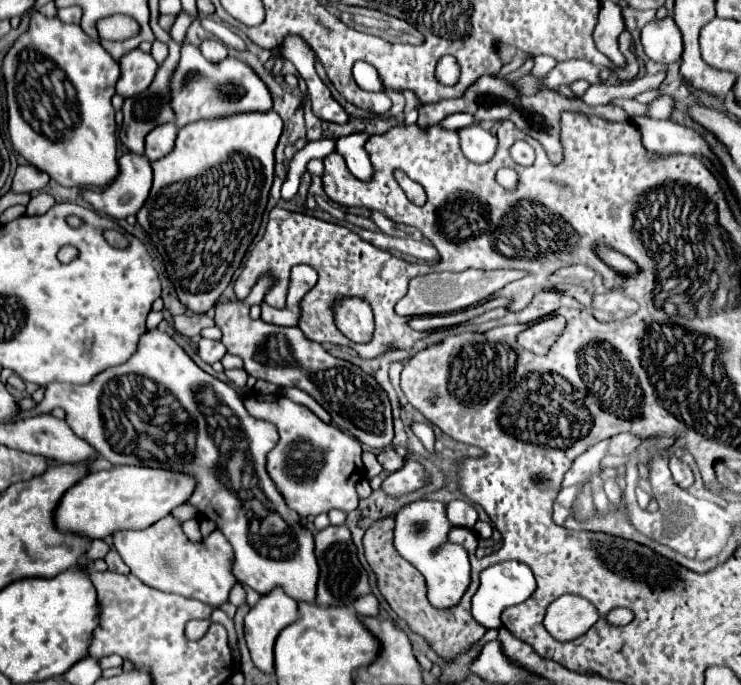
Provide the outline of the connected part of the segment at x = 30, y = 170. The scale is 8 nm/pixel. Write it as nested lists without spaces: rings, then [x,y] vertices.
[[[24,164],[16,168],[12,190],[14,192],[36,192],[36,190],[42,190],[48,182],[50,182],[50,176],[46,172],[40,172],[32,164]]]

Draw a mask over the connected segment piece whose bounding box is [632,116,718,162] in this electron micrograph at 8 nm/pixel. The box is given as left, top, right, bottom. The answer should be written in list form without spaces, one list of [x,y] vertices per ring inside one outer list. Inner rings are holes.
[[[646,116],[634,118],[632,122],[642,132],[644,148],[656,156],[694,154],[694,156],[706,156],[706,158],[718,162],[718,158],[714,156],[708,142],[692,128],[686,128],[672,120],[654,120],[654,118],[646,118]]]

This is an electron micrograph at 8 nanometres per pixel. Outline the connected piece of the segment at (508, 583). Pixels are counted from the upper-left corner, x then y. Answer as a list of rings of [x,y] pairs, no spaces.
[[[510,560],[510,562],[500,562],[498,566],[490,566],[480,574],[480,588],[472,598],[472,616],[486,628],[500,628],[502,610],[516,602],[524,602],[528,596],[532,596],[534,590],[536,590],[536,578],[524,562]]]

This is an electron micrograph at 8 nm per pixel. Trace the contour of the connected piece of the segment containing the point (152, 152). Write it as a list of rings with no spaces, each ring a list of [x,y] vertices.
[[[160,124],[146,136],[146,156],[150,162],[164,158],[172,152],[178,128],[174,124]]]

